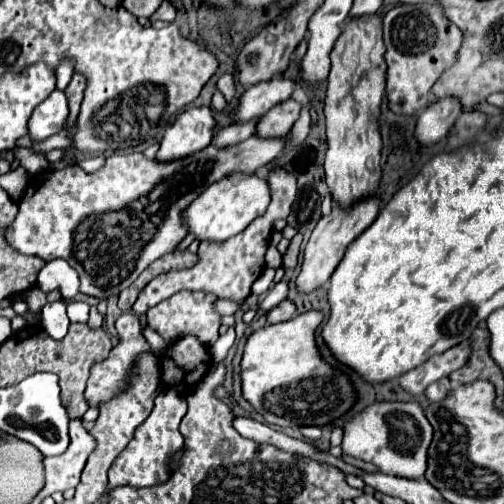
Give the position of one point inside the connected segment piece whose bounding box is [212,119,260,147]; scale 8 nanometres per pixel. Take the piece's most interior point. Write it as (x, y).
(238, 132)

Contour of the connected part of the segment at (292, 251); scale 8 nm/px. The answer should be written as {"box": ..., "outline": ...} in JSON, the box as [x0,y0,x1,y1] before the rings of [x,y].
{"box":[284,233,302,267],"outline":[[[298,233],[292,241],[290,241],[290,247],[284,255],[284,267],[296,267],[298,263],[298,253],[300,253],[300,245],[302,245],[302,235]]]}

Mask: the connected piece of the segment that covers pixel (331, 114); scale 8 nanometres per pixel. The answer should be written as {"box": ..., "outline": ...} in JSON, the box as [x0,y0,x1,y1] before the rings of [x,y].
{"box":[324,15,386,205],"outline":[[[370,15],[368,21],[364,19],[350,19],[336,39],[336,45],[330,53],[332,71],[328,75],[328,89],[324,99],[324,117],[326,117],[326,137],[328,137],[328,153],[324,161],[326,183],[336,203],[352,205],[354,201],[378,193],[380,183],[380,151],[382,151],[382,137],[380,137],[380,103],[384,97],[386,85],[386,63],[384,63],[384,41],[382,41],[382,17]]]}

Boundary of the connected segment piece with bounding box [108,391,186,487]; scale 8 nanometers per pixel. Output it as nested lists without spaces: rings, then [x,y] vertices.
[[[162,391],[156,401],[150,417],[136,429],[134,439],[128,447],[116,457],[108,471],[108,487],[130,485],[130,487],[152,487],[170,477],[168,457],[174,455],[184,445],[184,437],[180,433],[180,421],[186,415],[186,399],[174,391]]]

